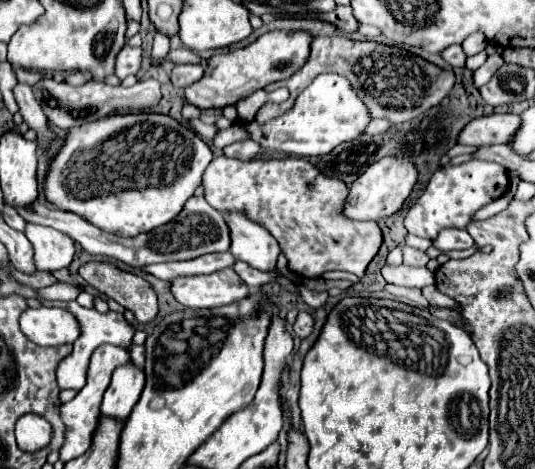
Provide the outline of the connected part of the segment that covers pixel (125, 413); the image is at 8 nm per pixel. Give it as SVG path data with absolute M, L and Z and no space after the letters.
M128 362L114 370L112 382L104 394L100 412L116 420L126 420L136 406L144 388L144 370L134 362Z

